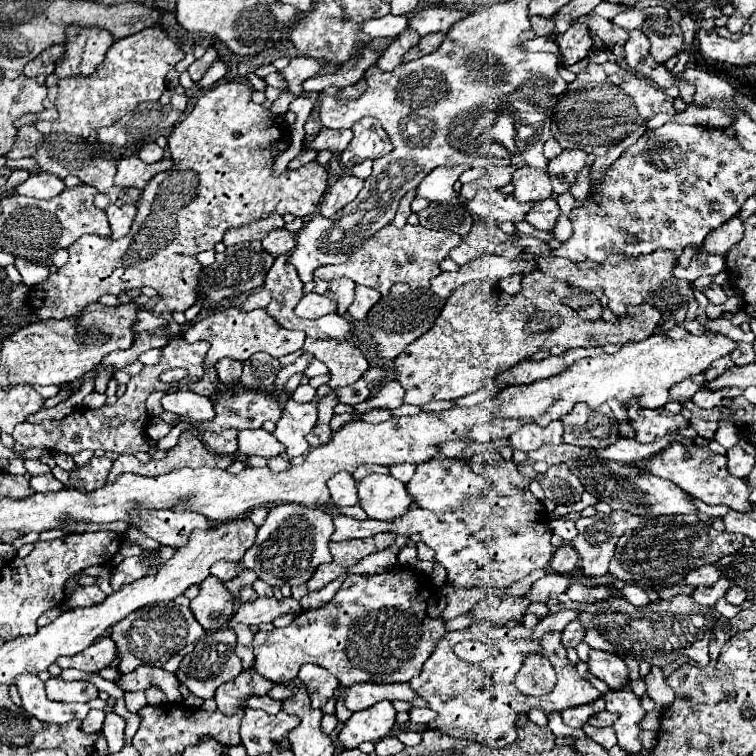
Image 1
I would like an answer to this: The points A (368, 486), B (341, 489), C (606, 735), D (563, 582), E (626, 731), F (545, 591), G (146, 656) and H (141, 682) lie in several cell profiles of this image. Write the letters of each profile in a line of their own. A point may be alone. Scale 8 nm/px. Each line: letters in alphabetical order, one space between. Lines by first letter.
A
B
C
D F
E
G
H

